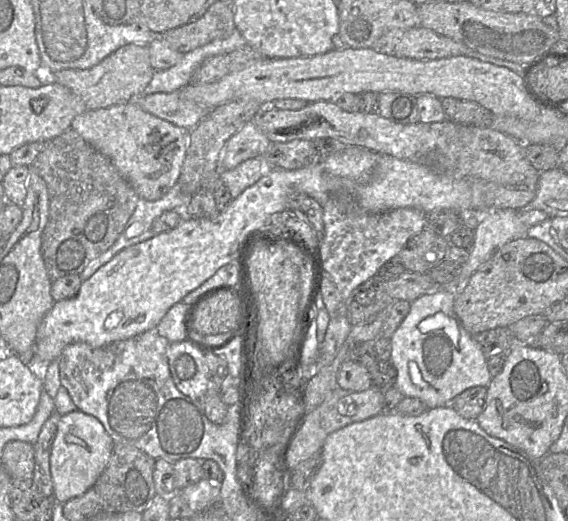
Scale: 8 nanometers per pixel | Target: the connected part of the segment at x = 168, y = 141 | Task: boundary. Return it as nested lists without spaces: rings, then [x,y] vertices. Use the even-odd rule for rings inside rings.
[[[135,101],[87,110],[73,119],[71,128],[110,159],[139,198],[158,200],[179,179],[189,130],[144,111]]]

